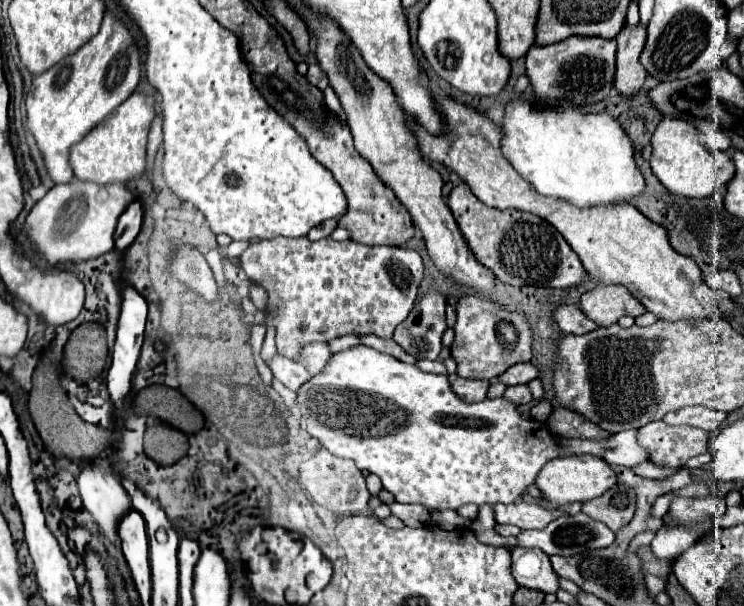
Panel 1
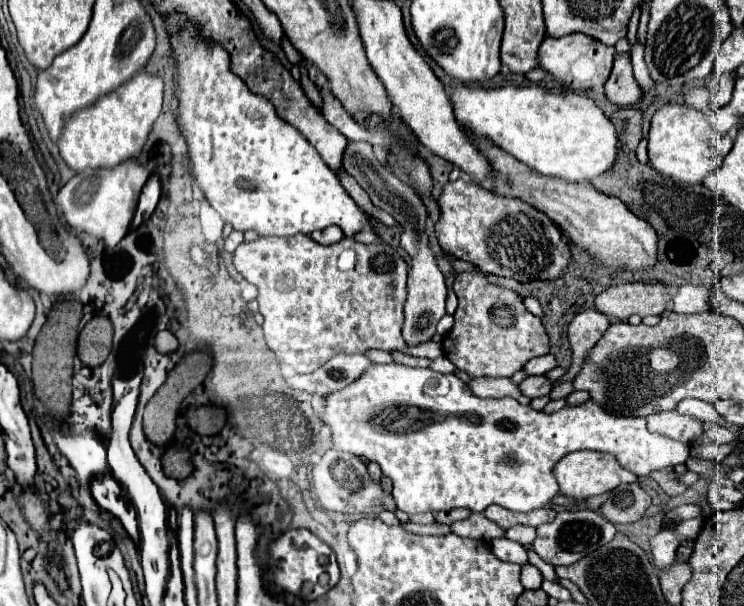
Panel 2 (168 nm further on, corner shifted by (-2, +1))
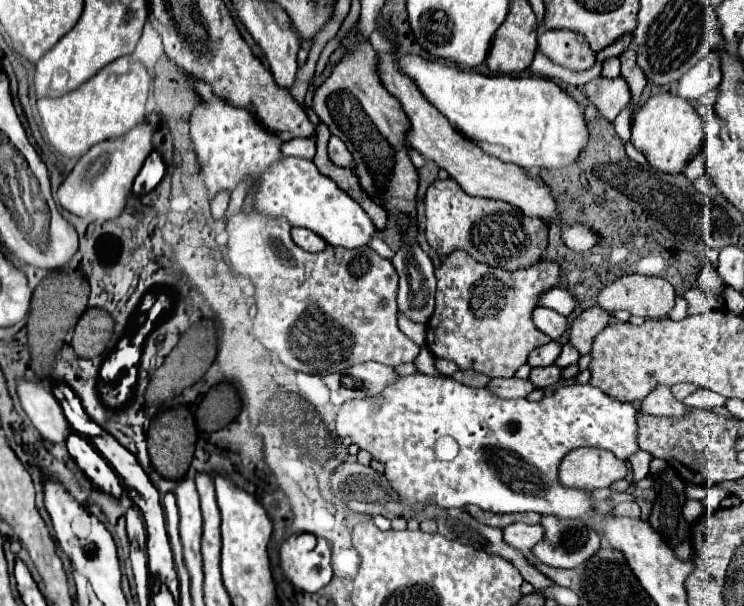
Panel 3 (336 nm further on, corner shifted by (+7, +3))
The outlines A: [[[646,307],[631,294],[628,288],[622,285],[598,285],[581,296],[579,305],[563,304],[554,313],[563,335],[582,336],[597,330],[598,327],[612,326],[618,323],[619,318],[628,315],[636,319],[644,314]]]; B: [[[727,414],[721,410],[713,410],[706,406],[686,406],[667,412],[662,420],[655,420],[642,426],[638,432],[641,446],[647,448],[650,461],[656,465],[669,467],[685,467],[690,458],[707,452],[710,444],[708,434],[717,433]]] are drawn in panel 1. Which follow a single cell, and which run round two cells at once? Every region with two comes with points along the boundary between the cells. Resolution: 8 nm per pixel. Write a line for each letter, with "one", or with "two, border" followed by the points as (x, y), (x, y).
A: two, border (579, 305), (588, 316), (599, 326)
B: two, border (661, 420), (670, 424), (694, 425), (700, 427), (707, 434)

